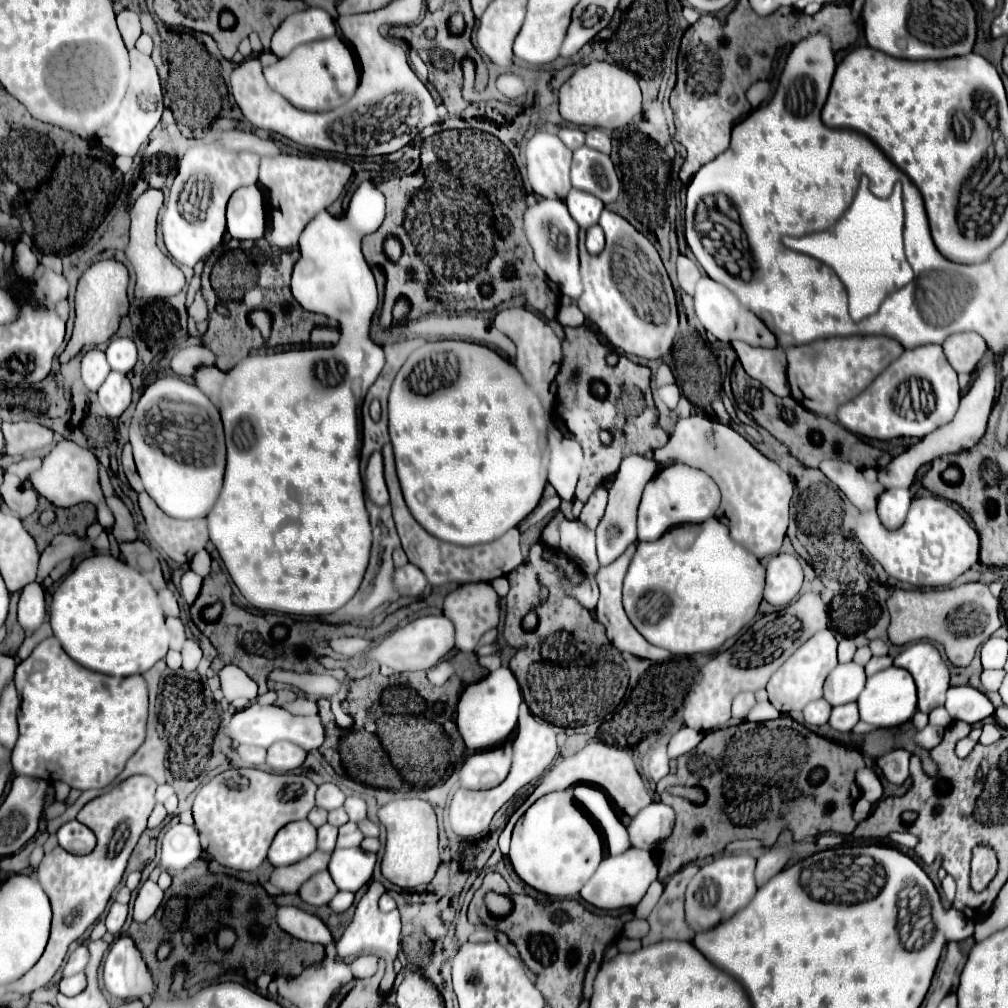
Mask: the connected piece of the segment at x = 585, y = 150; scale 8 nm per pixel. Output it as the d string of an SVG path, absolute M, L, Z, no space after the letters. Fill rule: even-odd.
M582 145L574 151L570 177L574 189L588 191L602 203L612 203L618 197L620 181L614 171L614 163L608 155L596 149Z

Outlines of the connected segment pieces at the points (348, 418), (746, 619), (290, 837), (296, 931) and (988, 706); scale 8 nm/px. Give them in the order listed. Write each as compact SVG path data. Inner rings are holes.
M320 211L306 225L306 229L300 235L300 259L294 265L294 273L292 273L292 295L306 311L324 313L326 317L334 317L334 319L344 319L344 335L336 345L326 347L326 349L296 349L296 351L282 351L282 353L272 353L272 355L248 355L238 365L234 365L228 373L222 373L216 367L200 367L194 373L196 387L220 409L220 417L222 417L224 433L226 433L226 449L228 449L224 485L222 485L222 491L220 491L212 511L206 517L210 541L218 549L218 553L224 561L224 567L228 569L228 573L230 573L232 581L236 583L236 587L240 589L240 593L256 609L278 611L278 613L288 613L288 615L328 615L328 613L334 613L336 609L344 607L354 597L354 593L358 591L358 587L362 583L366 565L368 565L372 529L370 529L368 513L364 507L364 489L362 489L362 479L360 479L360 433L358 433L358 413L356 413L358 405L356 405L354 391L368 391L368 387L380 375L380 371L386 363L386 355L384 355L380 345L370 341L370 335L368 335L372 315L378 307L378 293L376 293L374 275L372 275L372 271L370 271L370 267L364 261L362 251L360 251L362 235L364 233L348 217L336 219L336 217L328 215L326 211ZM244 423L250 425L254 437L246 435Z
M708 519L700 525L680 525L664 533L658 541L638 543L634 559L628 567L623 582L622 603L628 619L638 629L638 633L652 645L668 649L674 655L694 655L694 653L712 653L726 639L736 635L746 623L750 623L758 611L764 589L764 567L760 561L734 543L728 535L728 527L718 519ZM650 591L662 591L670 599L668 615L658 623L644 623L636 617L636 603L642 595Z
M304 819L288 823L288 827L284 827L280 835L276 835L268 851L268 861L274 867L292 865L298 863L300 859L306 859L314 851L316 851L316 829L312 827L312 823Z
M278 907L276 921L280 929L284 929L296 939L322 943L322 945L328 945L334 941L328 927L316 915L310 915L298 907Z
M950 687L946 693L946 711L952 719L974 725L990 717L994 713L994 705L974 687Z

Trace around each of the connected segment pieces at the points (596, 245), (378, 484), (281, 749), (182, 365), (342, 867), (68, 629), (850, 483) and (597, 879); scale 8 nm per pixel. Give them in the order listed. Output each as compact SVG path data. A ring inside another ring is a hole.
M592 225L586 231L586 249L590 255L600 255L605 247L605 236L600 225Z
M372 453L370 461L368 461L366 475L364 475L364 487L366 487L368 499L374 505L384 507L388 503L388 489L384 483L384 465L382 465L380 453Z
M280 741L274 743L268 749L266 755L266 765L274 771L274 773L290 773L294 769L298 769L306 759L306 751L296 747L294 743L288 741Z
M202 345L196 347L184 347L180 349L172 359L170 359L170 369L180 375L190 379L192 373L200 367L200 365L214 365L214 353Z
M360 847L336 849L330 857L328 871L340 891L356 893L370 881L376 865L376 853L366 853Z
M112 555L84 559L60 583L52 595L50 627L76 663L112 677L142 675L168 651L168 629L154 587L144 575Z
M822 461L820 471L840 487L840 491L858 509L874 509L878 495L884 491L880 483L868 483L858 467L842 461Z
M630 847L628 851L602 859L596 873L582 887L582 899L600 909L620 909L624 905L638 905L652 881L658 879L658 867L652 855L644 849Z

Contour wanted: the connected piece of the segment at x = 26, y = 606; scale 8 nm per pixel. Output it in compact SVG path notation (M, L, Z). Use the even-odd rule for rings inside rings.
M28 583L22 589L20 603L18 603L18 623L26 635L32 635L40 629L46 619L46 603L44 603L44 589L38 583Z

